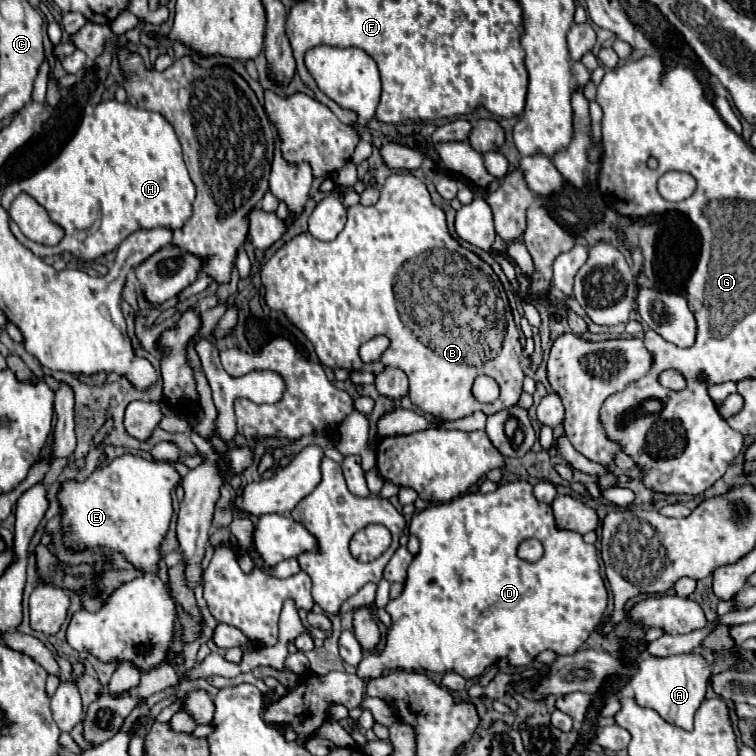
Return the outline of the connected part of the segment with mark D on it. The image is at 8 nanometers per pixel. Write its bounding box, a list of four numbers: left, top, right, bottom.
[356,481,608,681]

